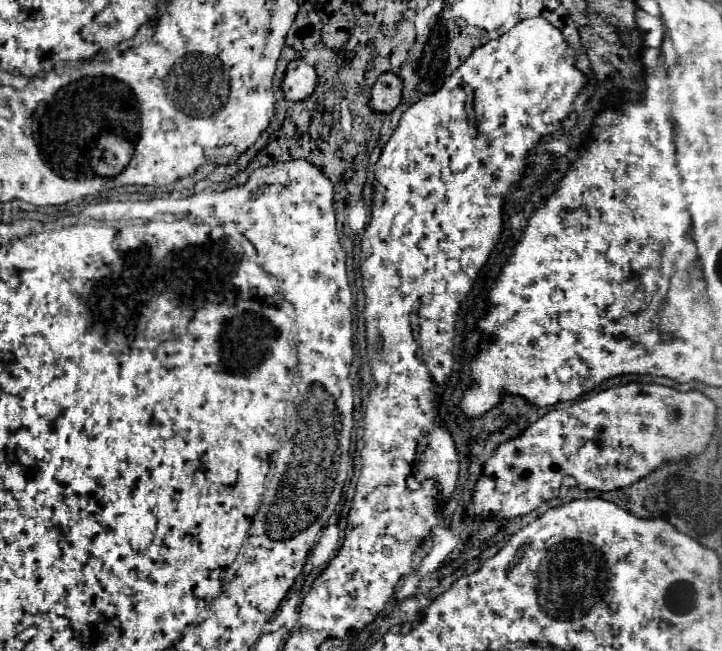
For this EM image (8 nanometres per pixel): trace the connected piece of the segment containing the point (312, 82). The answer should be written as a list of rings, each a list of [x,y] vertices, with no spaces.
[[[294,59],[288,63],[286,73],[282,77],[282,93],[286,101],[302,101],[312,95],[318,83],[318,75],[312,65],[302,59]]]

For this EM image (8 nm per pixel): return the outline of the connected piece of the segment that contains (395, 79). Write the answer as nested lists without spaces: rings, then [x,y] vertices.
[[[382,73],[372,87],[370,107],[380,113],[390,113],[402,99],[402,79],[394,73]]]

